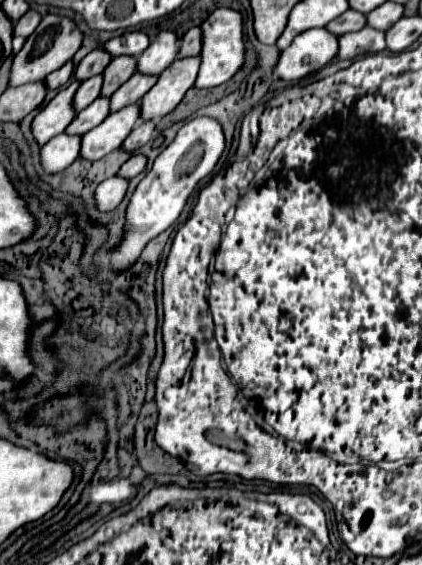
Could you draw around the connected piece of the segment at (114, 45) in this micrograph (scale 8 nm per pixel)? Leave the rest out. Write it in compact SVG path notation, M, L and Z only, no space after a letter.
M140 31L134 33L124 33L120 37L114 37L110 41L104 43L104 51L110 53L112 57L120 57L120 55L130 55L130 57L138 57L146 47L148 47L148 37Z

